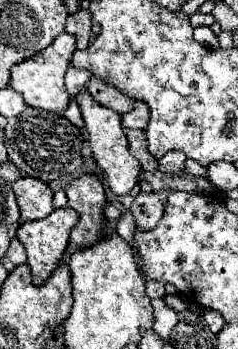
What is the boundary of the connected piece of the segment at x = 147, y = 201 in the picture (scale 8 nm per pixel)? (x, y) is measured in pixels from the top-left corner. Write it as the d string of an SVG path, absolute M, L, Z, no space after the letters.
M151 191L151 193L139 193L131 205L131 213L135 217L135 223L143 231L151 231L161 215L163 215L163 203L167 201L167 191Z

